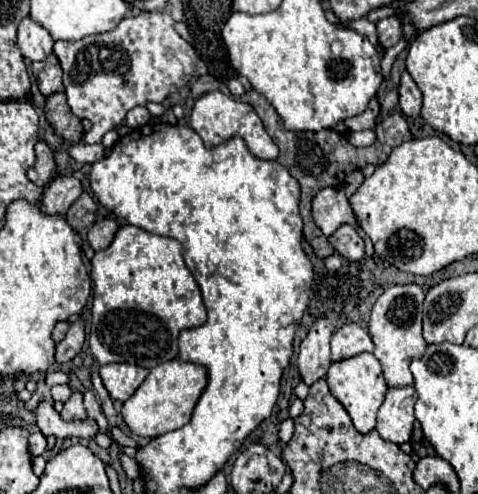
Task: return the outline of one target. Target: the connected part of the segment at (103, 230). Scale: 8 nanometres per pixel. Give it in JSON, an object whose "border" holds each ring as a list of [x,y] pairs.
{"border":[[[101,219],[101,221],[97,221],[97,223],[89,229],[89,233],[87,233],[87,241],[89,241],[91,249],[93,249],[93,251],[103,251],[103,249],[107,249],[107,247],[111,245],[117,229],[119,229],[119,225],[117,225],[115,219]]]}

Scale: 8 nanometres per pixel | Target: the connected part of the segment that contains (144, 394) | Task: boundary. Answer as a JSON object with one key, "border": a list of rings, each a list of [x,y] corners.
{"border":[[[179,359],[153,367],[139,389],[123,403],[121,415],[131,433],[143,437],[159,437],[189,423],[195,403],[207,387],[207,369],[193,363],[181,363]]]}

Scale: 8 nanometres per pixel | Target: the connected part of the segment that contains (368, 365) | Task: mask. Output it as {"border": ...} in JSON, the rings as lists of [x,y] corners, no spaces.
{"border":[[[359,353],[341,361],[333,361],[327,373],[327,385],[331,395],[345,407],[345,411],[351,415],[353,425],[359,433],[369,433],[375,429],[375,417],[377,411],[385,399],[387,385],[381,373],[381,363],[373,353]]]}

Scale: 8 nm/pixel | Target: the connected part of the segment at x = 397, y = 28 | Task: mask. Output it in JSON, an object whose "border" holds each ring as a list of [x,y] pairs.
{"border":[[[387,17],[381,19],[377,23],[377,39],[379,45],[383,45],[383,49],[389,49],[393,45],[397,45],[397,41],[401,39],[401,19],[399,17]]]}

